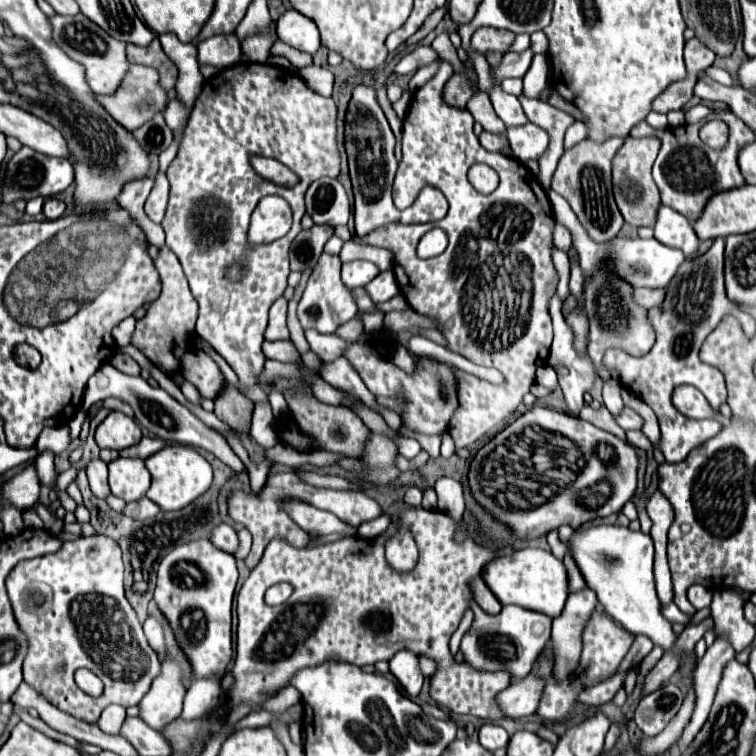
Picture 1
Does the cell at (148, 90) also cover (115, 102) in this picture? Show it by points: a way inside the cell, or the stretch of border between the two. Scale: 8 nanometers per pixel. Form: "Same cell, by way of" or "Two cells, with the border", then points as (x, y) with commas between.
Same cell, by way of (132, 100)

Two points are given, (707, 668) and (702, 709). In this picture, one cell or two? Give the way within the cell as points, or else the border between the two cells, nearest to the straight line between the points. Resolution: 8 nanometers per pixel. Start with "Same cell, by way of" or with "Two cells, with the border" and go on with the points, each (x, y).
Same cell, by way of (704, 689)

